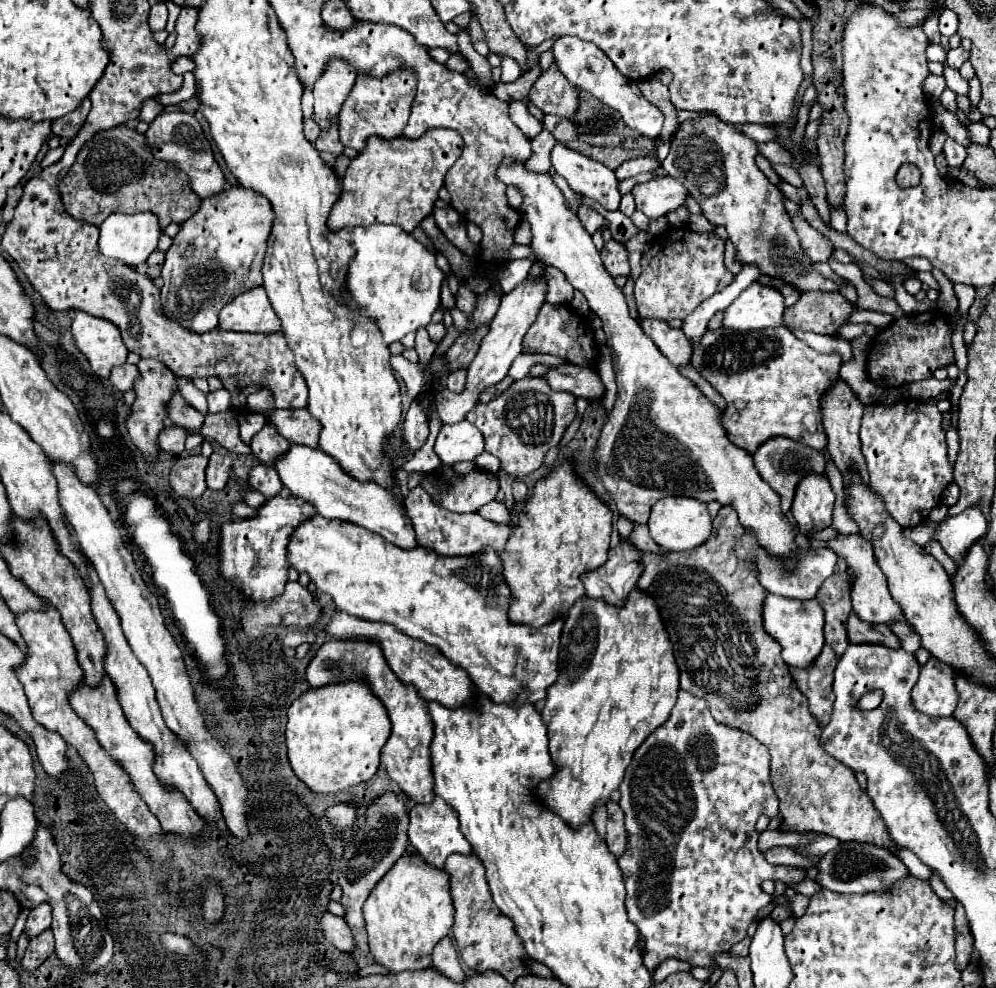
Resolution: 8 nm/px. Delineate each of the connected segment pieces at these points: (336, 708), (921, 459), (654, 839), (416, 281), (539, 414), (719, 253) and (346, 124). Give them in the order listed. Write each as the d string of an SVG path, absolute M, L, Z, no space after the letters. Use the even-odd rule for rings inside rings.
M363 682L311 688L287 710L287 754L291 768L309 790L331 794L369 780L379 768L379 754L391 734L385 706Z
M915 400L867 404L861 418L861 444L871 486L885 500L887 512L903 528L913 528L925 522L931 508L941 502L943 490L953 480L953 470L947 462L941 412L937 406Z
M679 690L679 700L671 712L671 716L667 718L665 724L661 724L633 754L633 760L625 772L625 778L619 786L621 792L621 802L619 806L625 812L625 828L627 828L627 852L619 858L619 866L623 872L623 880L625 880L625 888L627 888L627 898L625 898L625 908L629 914L629 920L639 928L639 932L645 938L645 950L643 950L643 962L647 966L649 972L653 972L657 968L659 962L667 960L667 958L677 958L683 962L689 962L691 966L703 966L709 970L715 970L715 958L721 952L729 952L731 946L735 946L737 942L741 942L747 936L747 928L749 924L755 920L755 916L771 902L771 896L765 894L761 890L761 882L773 878L773 881L780 880L786 884L796 883L805 876L807 872L801 868L789 868L789 866L773 866L765 860L765 856L757 850L757 838L759 832L755 830L755 820L761 814L767 816L779 816L779 800L773 792L771 780L769 780L769 750L755 740L751 734L725 726L721 722L717 722L711 712L709 706L703 698L697 698L695 694L689 694L687 690Z
M373 224L365 230L349 262L345 288L335 288L333 296L339 306L349 306L347 298L353 300L357 310L367 312L377 324L385 344L391 344L431 322L433 312L441 304L439 292L443 278L445 274L437 268L435 254L411 234L393 224Z
M525 376L517 382L513 382L499 398L491 400L487 404L479 402L479 406L475 406L467 414L467 420L481 430L481 434L485 438L485 450L499 458L501 470L511 474L513 478L525 478L527 474L535 472L543 464L543 456L547 454L547 450L551 450L559 444L563 432L575 420L575 396L569 392L551 390L541 378Z
M687 226L655 236L641 258L641 276L635 282L635 300L639 316L671 320L687 318L703 300L721 292L733 282L733 274L723 264L725 240L715 232L693 232Z
M409 70L393 72L385 78L357 76L357 82L339 112L339 136L341 144L361 152L367 146L369 136L379 136L385 140L401 136L405 122L411 112L411 102L415 96L415 74Z

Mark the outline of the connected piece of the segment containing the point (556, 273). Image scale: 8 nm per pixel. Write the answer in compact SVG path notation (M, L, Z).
M547 266L543 276L547 284L545 302L547 304L569 304L573 298L573 286L565 282L565 274L561 274L561 270L553 270L553 266Z

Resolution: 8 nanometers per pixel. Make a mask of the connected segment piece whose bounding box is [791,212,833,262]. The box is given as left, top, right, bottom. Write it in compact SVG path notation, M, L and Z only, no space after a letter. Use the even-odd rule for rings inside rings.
M791 214L791 222L793 228L797 230L797 236L801 238L801 248L805 250L805 254L813 260L813 262L823 262L829 260L831 252L833 252L833 244L827 240L827 236L823 236L821 232L817 232L807 220L805 216L799 214Z

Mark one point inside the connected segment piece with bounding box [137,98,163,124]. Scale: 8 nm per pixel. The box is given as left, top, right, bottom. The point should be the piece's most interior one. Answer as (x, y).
(149, 109)

